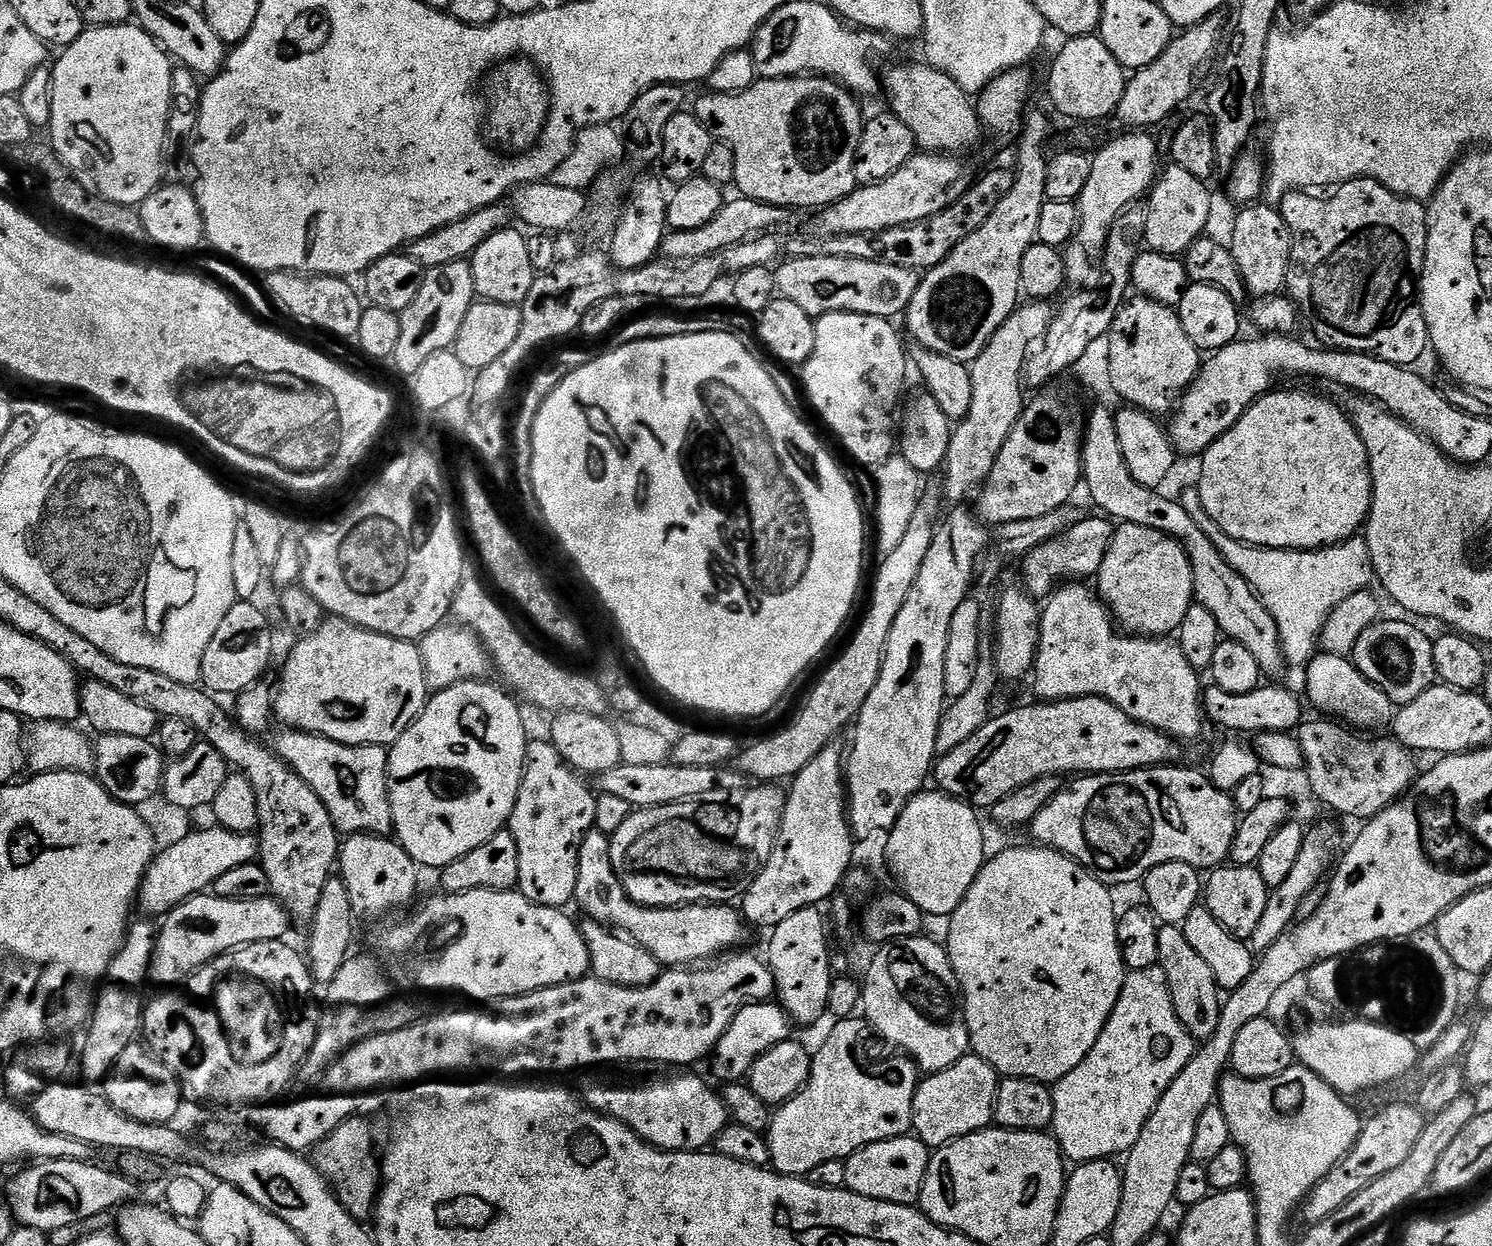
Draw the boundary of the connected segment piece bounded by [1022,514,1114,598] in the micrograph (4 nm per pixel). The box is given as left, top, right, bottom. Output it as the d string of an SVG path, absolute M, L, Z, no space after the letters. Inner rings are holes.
M1100 514L1095 515L1089 515L1082 522L1069 527L1067 532L1057 536L1056 539L1046 541L1026 553L1022 559L1024 565L1022 584L1033 597L1047 598L1065 582L1080 582L1085 578L1095 577L1096 571L1102 566L1102 558L1106 558L1106 550L1110 550L1114 531L1111 519Z

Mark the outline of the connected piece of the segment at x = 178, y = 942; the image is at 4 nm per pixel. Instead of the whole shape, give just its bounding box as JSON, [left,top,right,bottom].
[148,894,290,989]

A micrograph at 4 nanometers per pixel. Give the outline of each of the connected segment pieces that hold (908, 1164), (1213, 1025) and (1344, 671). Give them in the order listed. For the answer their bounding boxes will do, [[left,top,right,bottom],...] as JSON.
[[844,1134,930,1206],[1158,924,1222,1042],[1305,653,1396,732]]

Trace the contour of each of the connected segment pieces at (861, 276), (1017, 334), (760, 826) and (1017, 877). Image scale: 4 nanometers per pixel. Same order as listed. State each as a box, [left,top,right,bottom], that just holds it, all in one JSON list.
[[774,256,921,318],[942,302,1053,505],[610,786,785,908],[946,846,1126,1085]]

